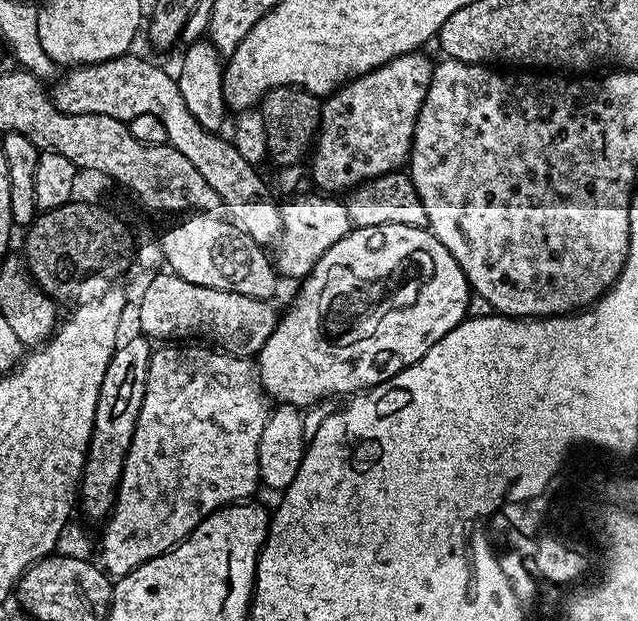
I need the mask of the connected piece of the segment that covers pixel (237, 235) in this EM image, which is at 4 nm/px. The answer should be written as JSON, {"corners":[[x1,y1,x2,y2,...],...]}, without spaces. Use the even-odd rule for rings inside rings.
{"corners":[[193,212,177,221,181,220,165,231,161,230,159,234,165,257,164,265,172,273,205,288,222,289,223,292,237,292,255,298,276,299,279,275,274,259,265,255,268,254,266,247,256,243,232,220,224,218,224,222,221,216]]}

